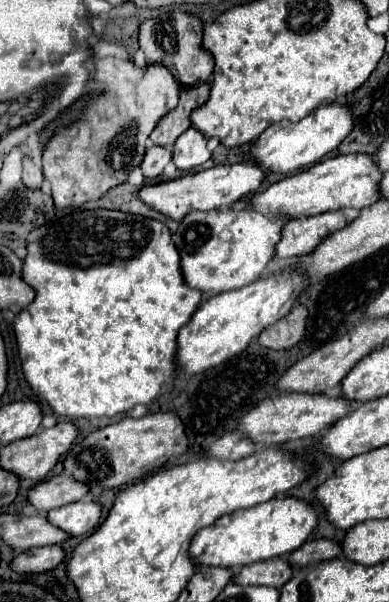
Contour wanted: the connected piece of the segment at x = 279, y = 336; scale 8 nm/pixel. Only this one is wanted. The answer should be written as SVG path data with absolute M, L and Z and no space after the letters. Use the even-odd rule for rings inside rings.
M297 305L291 309L287 317L267 327L259 335L259 343L269 349L289 349L303 339L305 325L307 325L307 309L303 305Z

